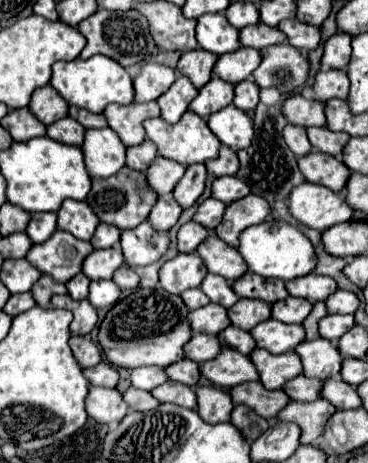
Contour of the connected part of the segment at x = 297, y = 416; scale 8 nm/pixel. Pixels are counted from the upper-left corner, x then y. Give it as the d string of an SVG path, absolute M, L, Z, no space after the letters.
M314 400L314 402L290 402L280 414L278 420L282 422L294 422L302 428L300 442L302 444L314 444L318 436L322 436L322 426L326 426L326 420L336 412L336 408L328 400Z

